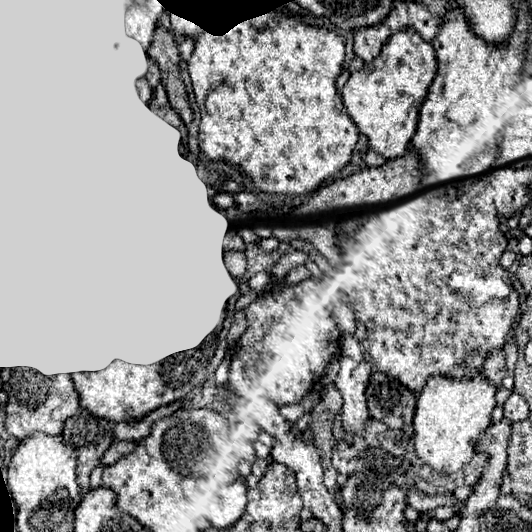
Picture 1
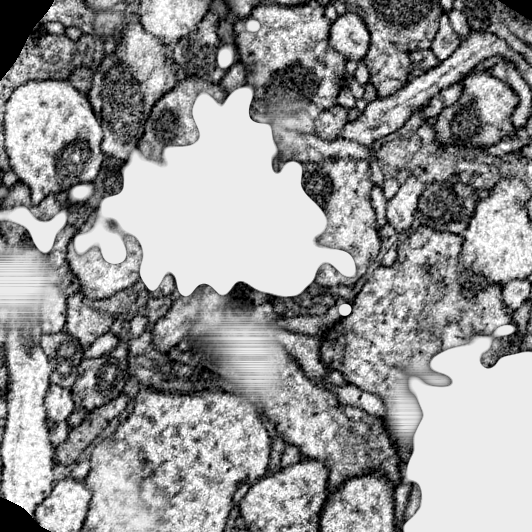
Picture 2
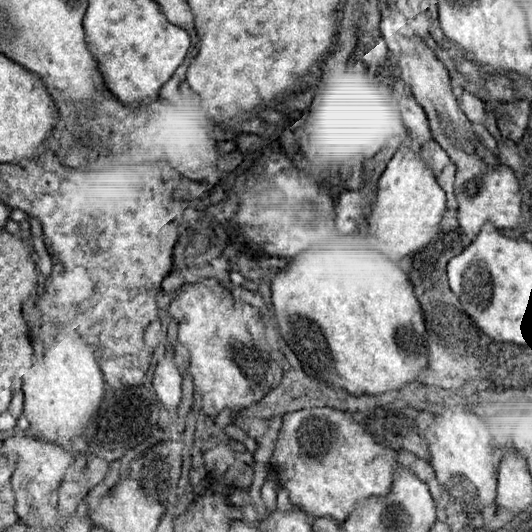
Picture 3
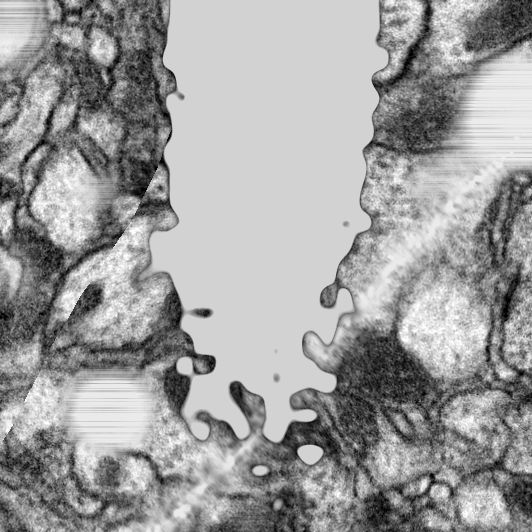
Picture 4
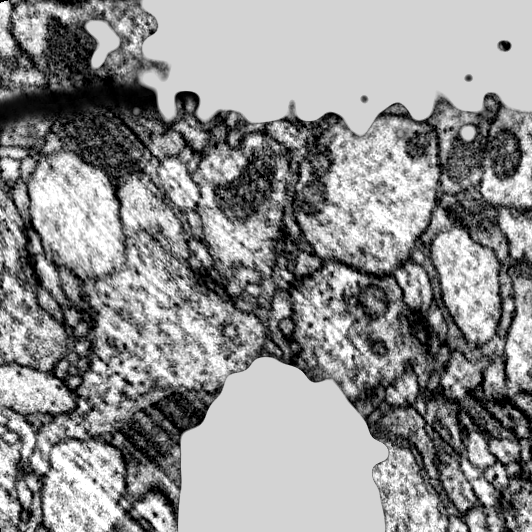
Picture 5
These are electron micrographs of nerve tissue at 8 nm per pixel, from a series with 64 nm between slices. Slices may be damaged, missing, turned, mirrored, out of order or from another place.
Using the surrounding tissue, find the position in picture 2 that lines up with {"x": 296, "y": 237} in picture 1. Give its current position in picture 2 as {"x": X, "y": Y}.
{"x": 295, "y": 316}

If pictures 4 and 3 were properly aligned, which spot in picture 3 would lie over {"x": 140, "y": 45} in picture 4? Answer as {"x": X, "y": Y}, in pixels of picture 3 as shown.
{"x": 360, "y": 21}

